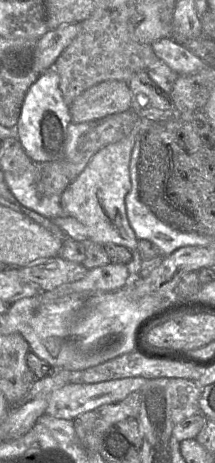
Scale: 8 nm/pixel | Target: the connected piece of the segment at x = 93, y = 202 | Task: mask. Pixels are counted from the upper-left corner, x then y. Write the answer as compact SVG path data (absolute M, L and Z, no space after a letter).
M139 119L127 137L99 150L78 177L66 187L60 198L66 214L76 218L87 228L88 243L102 246L113 243L124 246L134 253L134 259L126 264L129 266L131 280L143 279L137 277L137 270L143 260L138 256L139 239L129 223L125 205L126 195L131 189L130 159L137 135L141 136L154 122L149 119Z

